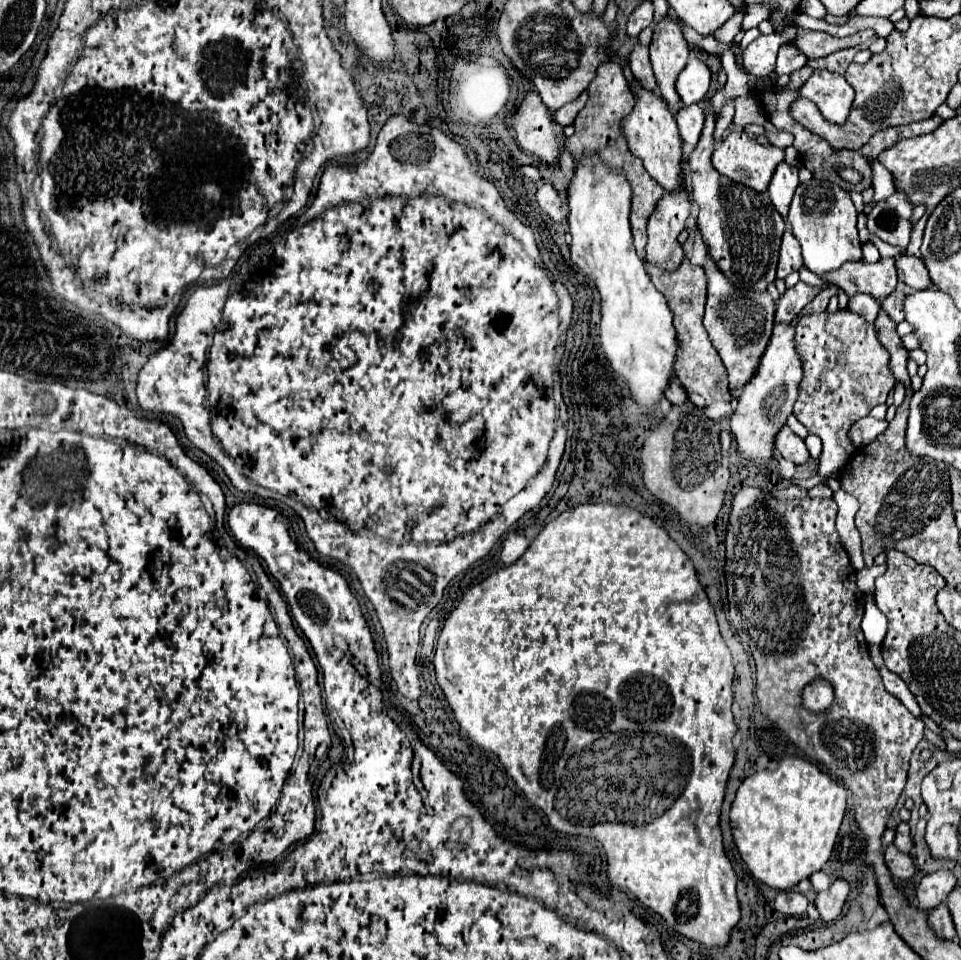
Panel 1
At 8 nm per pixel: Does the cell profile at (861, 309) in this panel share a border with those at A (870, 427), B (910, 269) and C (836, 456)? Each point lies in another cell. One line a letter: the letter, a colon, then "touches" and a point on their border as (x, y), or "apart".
A: apart
B: apart
C: touches (860, 315)

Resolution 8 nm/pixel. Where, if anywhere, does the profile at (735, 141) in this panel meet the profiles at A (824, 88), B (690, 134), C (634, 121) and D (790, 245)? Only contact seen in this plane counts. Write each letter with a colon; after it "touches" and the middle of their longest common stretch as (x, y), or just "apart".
A: apart
B: apart
C: apart
D: apart

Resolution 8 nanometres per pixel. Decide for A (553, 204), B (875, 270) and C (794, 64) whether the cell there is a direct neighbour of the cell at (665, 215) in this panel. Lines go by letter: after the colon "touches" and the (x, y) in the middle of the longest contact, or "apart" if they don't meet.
A: apart
B: apart
C: apart

